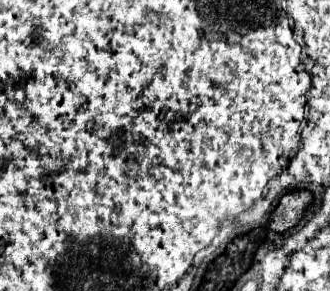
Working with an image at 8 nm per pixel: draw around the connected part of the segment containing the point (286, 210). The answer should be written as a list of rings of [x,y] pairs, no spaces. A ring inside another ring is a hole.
[[[294,191],[294,193],[286,193],[278,207],[272,213],[270,219],[270,229],[276,233],[284,233],[292,227],[298,225],[298,221],[302,219],[306,207],[312,203],[312,193],[310,191]]]

